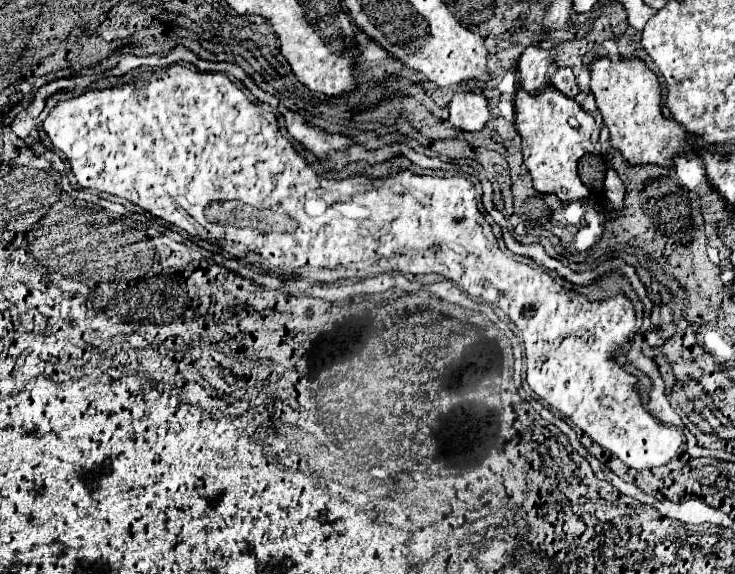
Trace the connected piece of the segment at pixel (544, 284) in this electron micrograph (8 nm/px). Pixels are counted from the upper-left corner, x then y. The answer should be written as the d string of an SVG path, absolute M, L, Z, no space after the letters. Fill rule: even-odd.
M174 63L170 67L164 67L164 69L158 69L158 71L152 71L152 73L140 73L132 83L122 83L122 85L114 85L114 87L108 87L108 89L94 89L94 91L86 91L86 93L82 93L78 97L66 99L66 101L58 101L52 107L52 111L48 113L46 121L42 123L42 129L46 131L52 145L58 151L62 151L64 157L68 159L68 163L72 167L72 173L74 173L80 187L96 189L96 191L102 191L102 193L124 197L124 199L132 201L134 205L140 205L144 211L152 213L154 217L164 219L170 225L186 231L190 237L204 239L204 241L220 247L228 255L234 255L236 259L242 259L242 261L254 265L256 269L260 269L264 273L272 271L276 277L284 277L284 279L288 279L288 277L294 277L294 279L306 277L308 281L322 283L322 285L330 285L330 283L336 283L336 281L342 281L342 279L368 279L368 277L374 277L378 273L412 273L412 275L438 273L438 275L446 277L448 281L456 283L458 289L462 289L466 295L474 295L474 297L480 297L482 301L486 301L490 305L496 305L514 323L514 327L520 333L520 339L524 343L524 355L526 355L526 381L528 381L530 389L542 401L546 401L550 407L554 407L556 411L566 415L566 419L572 421L574 427L578 427L582 433L586 433L602 449L610 451L614 457L618 457L622 463L626 463L632 469L654 469L654 467L666 465L674 457L676 449L682 443L682 431L680 429L662 425L658 419L654 419L644 409L640 391L634 389L638 379L634 375L626 373L626 369L616 361L616 351L622 349L624 341L628 339L628 335L632 333L634 323L636 323L634 305L626 297L626 293L620 291L614 297L590 301L588 295L584 295L584 293L580 293L576 289L557 288L554 277L550 273L546 273L544 269L530 267L530 265L520 263L520 261L508 257L506 253L502 253L502 249L498 247L498 241L496 241L496 237L492 233L492 227L486 221L486 215L478 209L474 183L470 179L462 177L462 175L430 177L430 175L416 175L410 169L398 169L396 173L390 173L390 175L378 177L378 179L368 179L366 175L350 175L350 177L344 177L344 179L324 177L324 175L320 175L320 173L316 173L312 169L312 165L292 147L292 143L286 137L282 137L282 133L278 129L276 115L262 109L260 103L252 103L224 73L192 71L192 69L182 67L178 63ZM246 205L248 205L248 215L242 215L240 211L244 211Z

